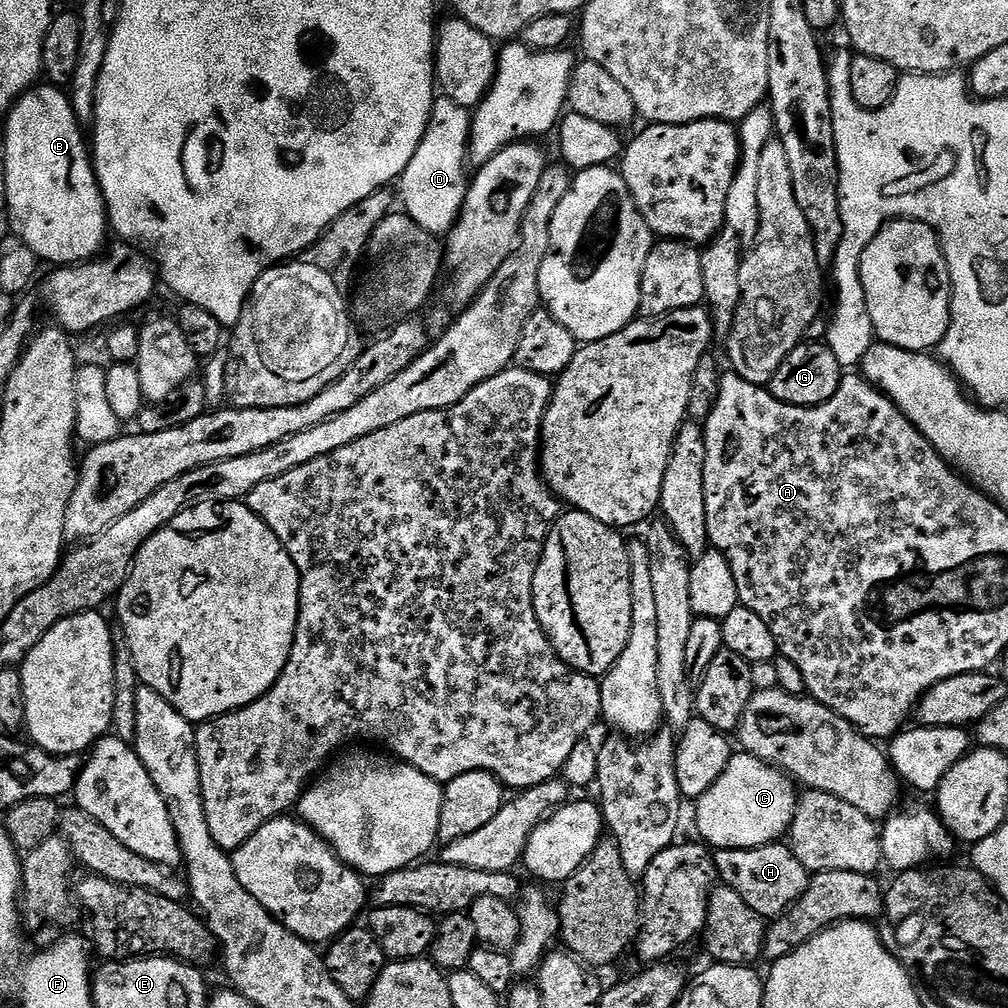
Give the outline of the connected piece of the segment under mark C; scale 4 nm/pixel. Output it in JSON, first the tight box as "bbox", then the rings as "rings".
{"bbox":[695,753,798,850],"rings":[[[735,753],[718,782],[695,803],[699,837],[716,850],[752,849],[775,843],[791,828],[797,799],[798,790],[791,777],[748,753]]]}

